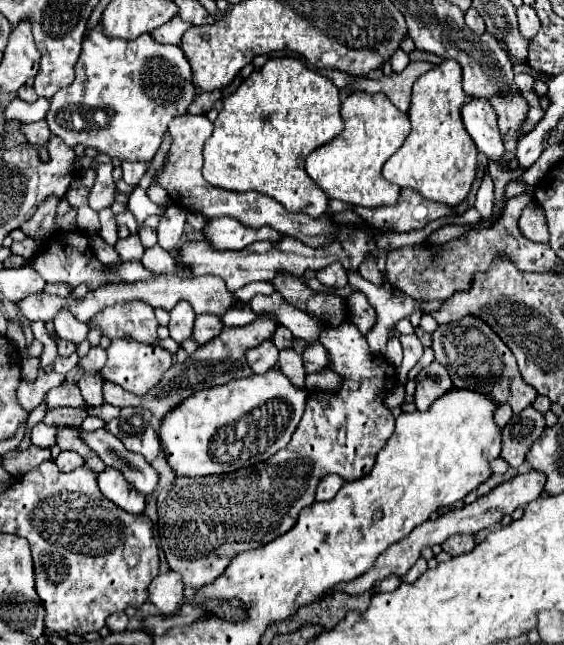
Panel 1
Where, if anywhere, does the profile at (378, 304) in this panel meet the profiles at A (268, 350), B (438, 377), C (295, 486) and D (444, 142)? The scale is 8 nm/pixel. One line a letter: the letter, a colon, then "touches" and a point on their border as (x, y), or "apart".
A: apart
B: apart
C: touches (370, 349)
D: apart

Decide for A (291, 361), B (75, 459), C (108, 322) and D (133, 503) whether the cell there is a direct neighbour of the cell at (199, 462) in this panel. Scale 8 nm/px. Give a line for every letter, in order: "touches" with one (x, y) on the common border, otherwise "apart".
A: touches (288, 377)
B: apart
C: apart
D: apart

